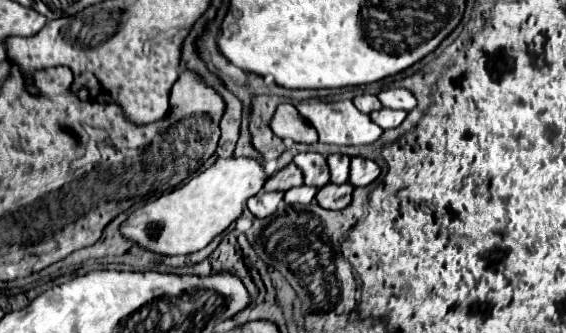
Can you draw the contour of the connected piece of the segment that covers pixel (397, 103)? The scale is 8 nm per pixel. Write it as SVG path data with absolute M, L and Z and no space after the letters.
M389 88L389 90L383 90L379 94L379 100L385 108L393 108L393 110L413 110L417 106L417 98L405 90L405 88Z

